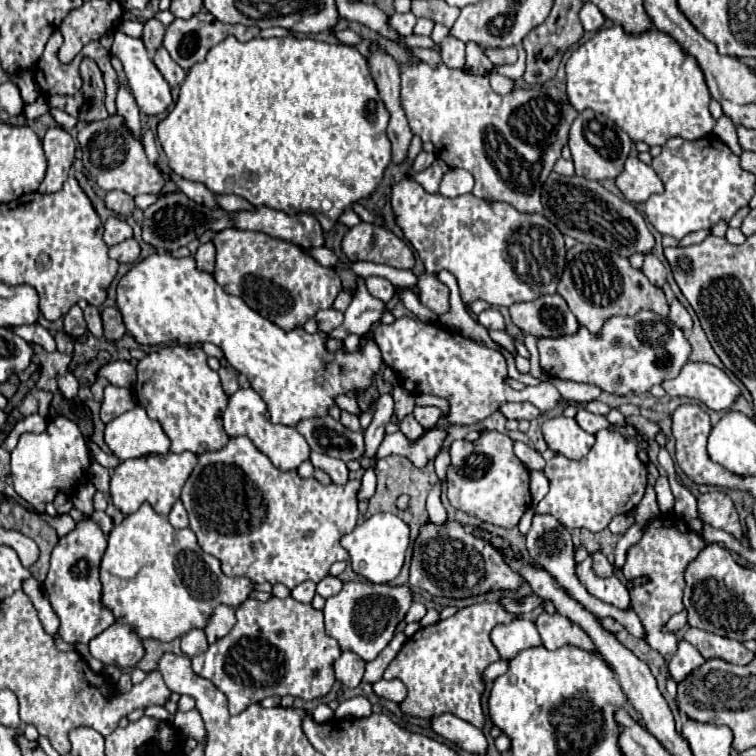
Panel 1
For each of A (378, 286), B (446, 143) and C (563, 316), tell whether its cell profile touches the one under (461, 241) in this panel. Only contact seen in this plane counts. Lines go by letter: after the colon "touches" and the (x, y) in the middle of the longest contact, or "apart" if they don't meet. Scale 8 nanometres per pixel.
A: apart
B: touches (498, 201)
C: touches (532, 299)

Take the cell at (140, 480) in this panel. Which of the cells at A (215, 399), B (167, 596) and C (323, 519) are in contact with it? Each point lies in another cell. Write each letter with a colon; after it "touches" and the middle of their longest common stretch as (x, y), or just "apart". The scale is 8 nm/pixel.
A: touches (184, 451)
B: touches (152, 509)
C: touches (188, 477)

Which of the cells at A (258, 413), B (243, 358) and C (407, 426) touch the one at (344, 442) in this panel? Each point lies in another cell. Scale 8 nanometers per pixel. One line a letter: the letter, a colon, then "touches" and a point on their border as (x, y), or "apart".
A: touches (303, 437)
B: touches (309, 417)
C: apart

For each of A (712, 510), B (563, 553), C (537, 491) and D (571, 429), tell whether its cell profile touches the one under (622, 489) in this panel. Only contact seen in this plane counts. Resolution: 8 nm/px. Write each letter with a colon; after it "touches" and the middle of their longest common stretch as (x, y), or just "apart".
A: apart
B: touches (555, 518)
C: touches (547, 487)
D: touches (581, 457)

